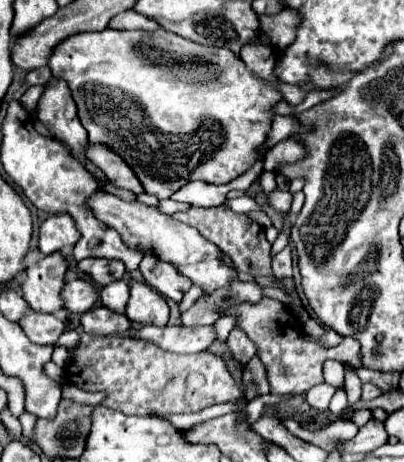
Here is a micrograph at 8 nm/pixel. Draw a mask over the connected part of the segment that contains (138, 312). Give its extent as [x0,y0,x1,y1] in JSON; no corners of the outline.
[127,280,169,326]

